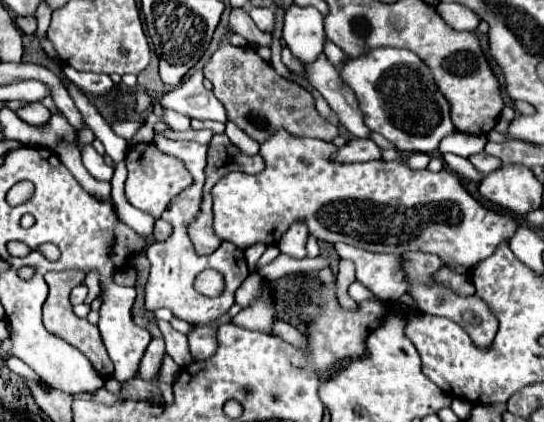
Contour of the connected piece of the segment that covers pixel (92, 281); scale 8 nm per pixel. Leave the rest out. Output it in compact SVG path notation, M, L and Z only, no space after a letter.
M89 272L89 274L87 274L84 279L84 283L86 284L89 290L84 303L90 305L91 302L97 298L100 292L98 272Z

